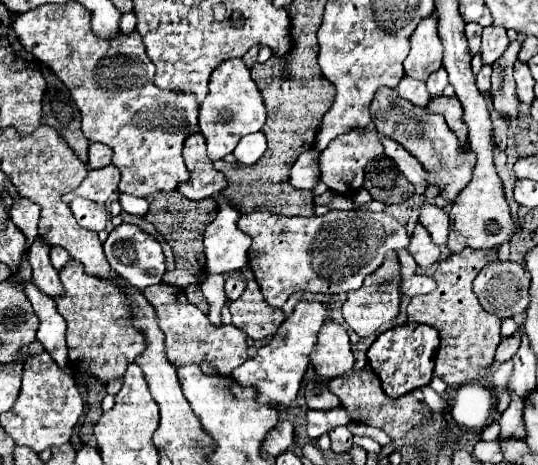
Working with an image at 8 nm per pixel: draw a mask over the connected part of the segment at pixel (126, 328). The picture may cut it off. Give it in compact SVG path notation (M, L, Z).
M74 258L60 268L58 276L64 286L64 294L54 298L54 302L68 324L66 342L70 364L78 372L94 376L104 384L122 378L128 364L132 364L136 356L146 350L146 336L132 326L134 308L128 292L124 292L124 286L116 284L116 280L84 272L84 266L80 266Z

